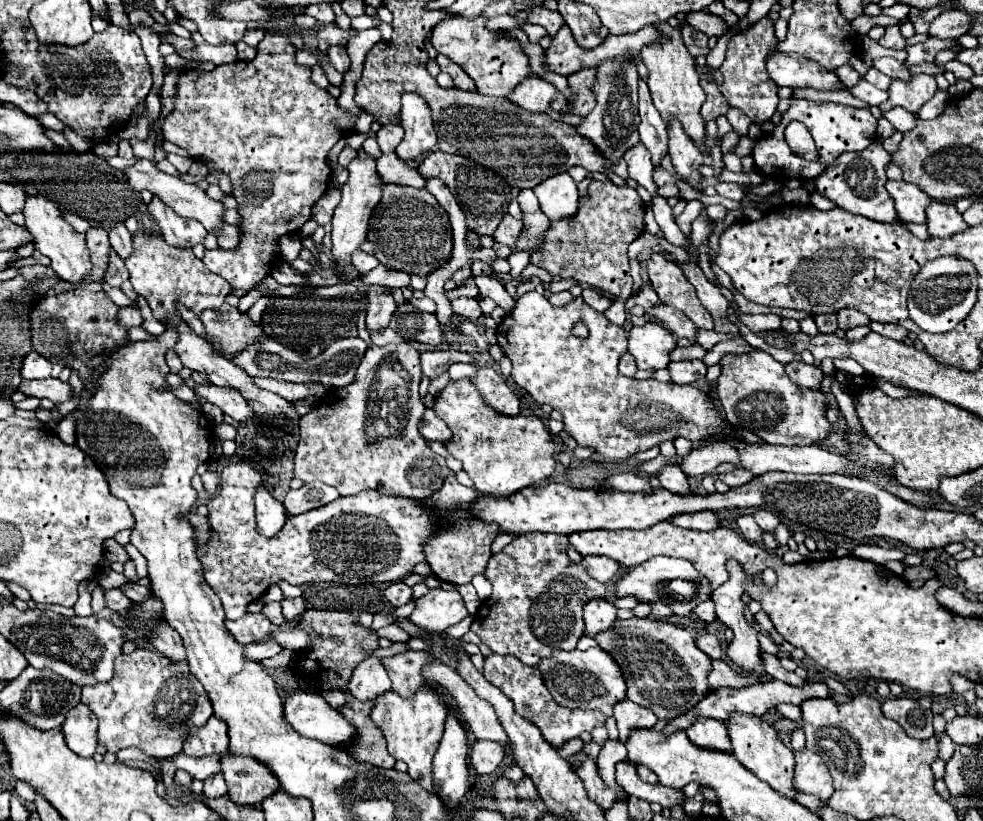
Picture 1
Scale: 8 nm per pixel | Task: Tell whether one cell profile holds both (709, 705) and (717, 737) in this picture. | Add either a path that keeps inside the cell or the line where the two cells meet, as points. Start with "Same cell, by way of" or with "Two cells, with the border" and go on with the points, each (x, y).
Two cells, with the border (686, 731), (686, 728), (689, 728), (690, 724), (694, 723), (694, 720), (701, 717), (721, 720), (725, 723)

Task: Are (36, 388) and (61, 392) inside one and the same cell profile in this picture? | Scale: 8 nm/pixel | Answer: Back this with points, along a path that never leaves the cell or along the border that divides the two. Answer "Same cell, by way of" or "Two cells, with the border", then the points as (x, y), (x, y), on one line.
Same cell, by way of (48, 392)

